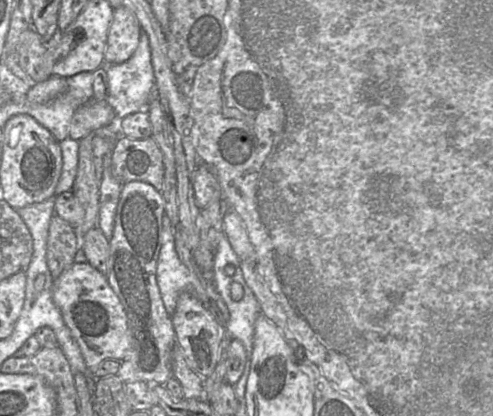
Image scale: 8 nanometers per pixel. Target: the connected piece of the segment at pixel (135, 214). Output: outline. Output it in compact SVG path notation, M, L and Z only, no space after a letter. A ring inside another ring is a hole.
M132 181L122 187L112 237L109 239L110 252L107 262L107 280L122 303L132 331L133 346L130 354L121 361L118 376L124 383L143 381L149 385L165 385L173 376L172 352L177 346L172 316L167 312L157 282L157 265L163 245L163 219L165 200L162 193L152 185Z

